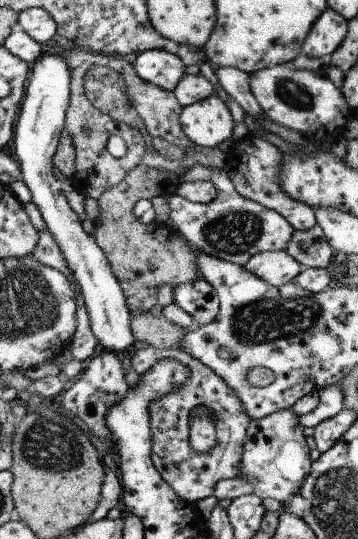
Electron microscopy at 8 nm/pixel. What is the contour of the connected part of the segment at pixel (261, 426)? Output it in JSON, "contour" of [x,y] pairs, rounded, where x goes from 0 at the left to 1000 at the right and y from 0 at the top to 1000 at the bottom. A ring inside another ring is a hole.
{"contour":[[[777,759],[743,774],[707,777],[684,818],[682,852],[673,853],[673,881],[654,889],[617,891],[595,915],[615,929],[659,926],[679,913],[760,922],[782,933],[810,928],[841,911],[844,898],[874,863],[860,844],[860,826],[844,807],[841,774],[818,759]]]}

